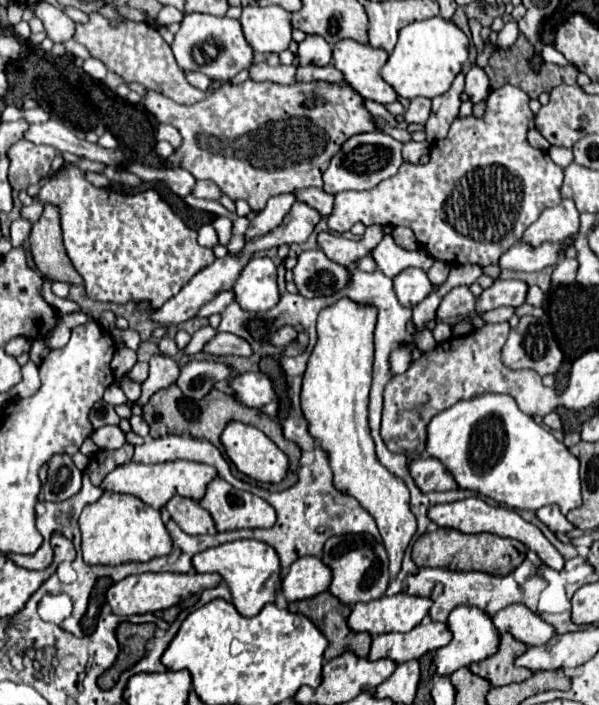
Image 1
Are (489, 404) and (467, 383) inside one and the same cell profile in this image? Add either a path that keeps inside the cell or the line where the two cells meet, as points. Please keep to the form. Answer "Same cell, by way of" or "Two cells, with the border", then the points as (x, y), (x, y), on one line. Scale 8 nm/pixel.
Two cells, with the border (429, 422), (437, 414), (447, 410), (447, 408), (451, 408), (457, 402), (470, 400), (486, 393), (508, 394), (516, 400), (521, 412), (534, 417)

